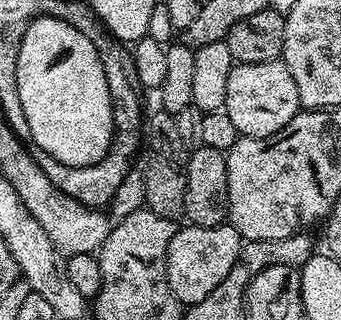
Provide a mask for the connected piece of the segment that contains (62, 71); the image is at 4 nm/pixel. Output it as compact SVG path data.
M41 16L26 28L18 48L18 100L22 100L22 112L26 112L26 124L30 124L31 145L36 150L46 152L55 162L61 162L67 166L89 166L100 162L102 156L106 156L106 152L112 146L112 101L110 100L106 72L102 68L102 60L98 56L94 44L90 44L90 40L86 40L86 36L82 36L82 32L78 32L78 28L66 24L60 18Z

